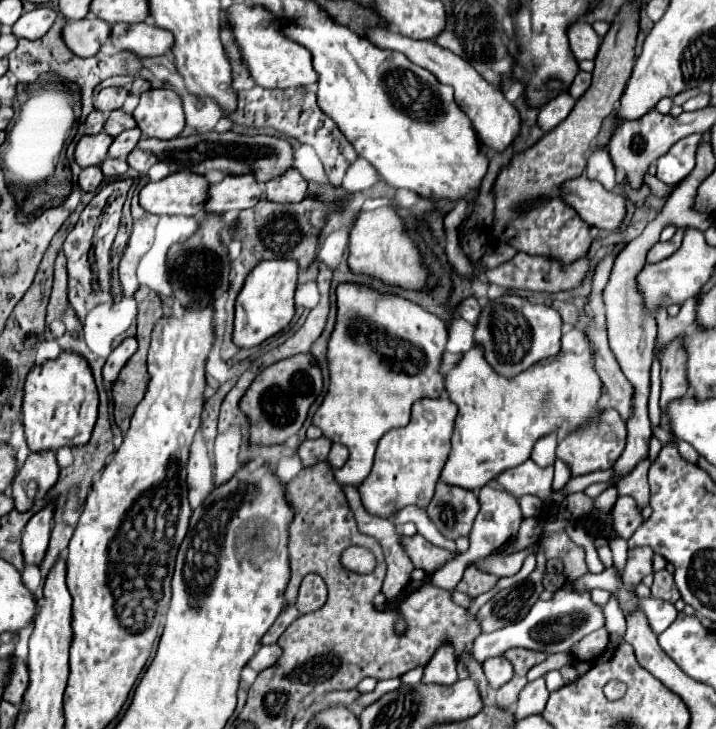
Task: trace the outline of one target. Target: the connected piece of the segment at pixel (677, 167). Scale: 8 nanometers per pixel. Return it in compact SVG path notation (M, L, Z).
M688 135L680 141L676 141L658 161L658 173L656 177L664 181L666 185L674 187L678 185L692 169L694 169L694 159L696 159L696 147L698 147L700 135Z

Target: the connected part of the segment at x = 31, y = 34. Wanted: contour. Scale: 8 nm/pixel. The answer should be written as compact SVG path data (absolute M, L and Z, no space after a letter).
M38 7L30 13L24 13L12 27L12 33L16 37L26 37L26 39L38 39L46 35L46 31L52 27L54 19L58 13L50 7Z

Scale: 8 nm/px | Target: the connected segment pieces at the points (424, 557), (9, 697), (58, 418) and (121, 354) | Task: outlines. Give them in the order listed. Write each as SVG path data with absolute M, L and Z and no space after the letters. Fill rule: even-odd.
M422 535L404 537L402 543L406 543L406 553L410 555L414 567L424 569L424 571L430 571L430 573L436 571L436 569L440 569L446 561L452 559L452 553L448 553L446 549L434 547Z
M12 657L12 661L14 661L14 671L10 673L10 683L8 683L6 691L4 691L4 699L8 703L20 707L24 691L28 687L28 667L18 657Z
M62 351L56 359L34 365L24 383L22 415L28 447L32 451L86 445L98 415L98 391L88 361L78 353Z
M124 339L122 345L116 347L116 349L110 353L110 357L108 357L106 365L104 365L104 381L114 383L114 379L118 379L122 367L124 367L126 361L134 355L136 349L138 349L136 339Z

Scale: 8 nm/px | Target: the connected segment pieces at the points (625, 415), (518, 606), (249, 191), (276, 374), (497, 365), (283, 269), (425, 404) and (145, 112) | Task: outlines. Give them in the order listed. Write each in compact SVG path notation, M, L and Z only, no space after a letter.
M580 315L580 321L586 323L586 327L588 327L586 331L588 331L588 337L590 337L592 347L594 347L594 365L596 365L596 371L598 371L602 383L608 389L608 395L612 399L612 407L626 421L632 415L632 395L634 395L634 387L624 377L624 373L620 371L620 365L618 365L614 353L608 347L606 333L600 333L598 329L594 329L592 321L586 315Z
M538 561L534 573L530 573L524 581L514 583L512 587L494 595L486 605L480 607L478 619L484 633L492 633L510 623L518 623L526 617L530 607L538 601L542 587L542 575L546 571L546 561Z
M254 173L246 175L228 175L224 181L210 185L210 199L204 211L210 213L226 213L226 211L242 211L254 207L262 199L264 191L256 181Z
M300 353L282 359L280 363L274 363L260 371L258 379L254 379L254 383L250 385L250 391L246 391L246 399L242 399L242 411L246 411L246 415L250 415L252 421L250 443L286 443L292 435L300 431L310 405L316 401L322 389L322 371L310 353Z
M508 293L486 303L480 321L476 325L474 343L484 349L484 357L494 367L494 371L510 379L526 371L534 363L558 355L562 337L560 327L562 319L554 309L542 303L540 305L528 303L524 297Z
M276 259L258 263L236 299L236 317L234 317L234 343L238 347L254 347L276 335L290 325L294 309L294 289L298 279L298 263L294 259Z
M420 399L412 405L410 423L402 429L386 433L376 449L370 475L360 483L358 493L370 515L390 519L402 507L426 507L434 495L442 463L450 453L450 435L458 407L448 399Z
M150 89L140 95L134 119L144 137L174 139L184 129L182 101L172 89Z

